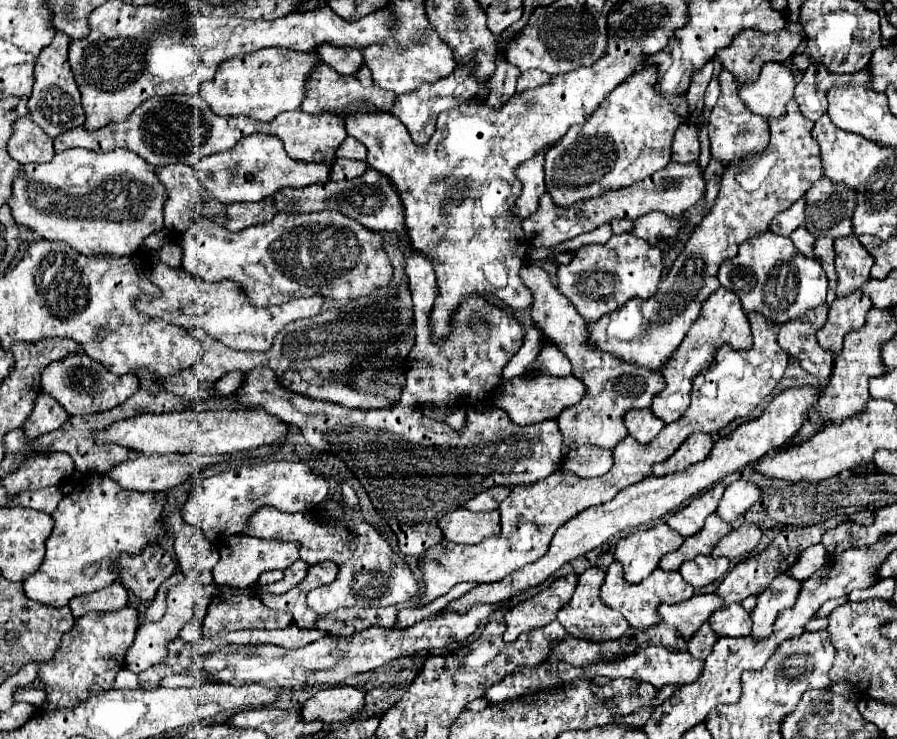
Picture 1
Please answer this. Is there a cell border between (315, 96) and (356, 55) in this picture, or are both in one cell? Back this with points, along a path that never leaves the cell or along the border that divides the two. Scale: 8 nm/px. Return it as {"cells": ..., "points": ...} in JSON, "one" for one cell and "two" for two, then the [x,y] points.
{"cells":"two","points":[[319,61],[330,66],[338,74],[346,76],[350,74],[355,75]]}

